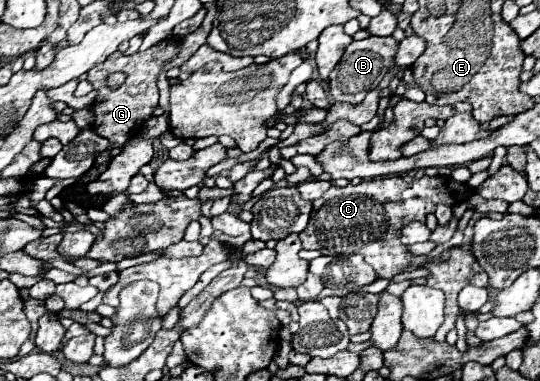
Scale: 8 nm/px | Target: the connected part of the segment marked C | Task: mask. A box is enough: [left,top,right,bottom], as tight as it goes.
[300,177,468,279]

